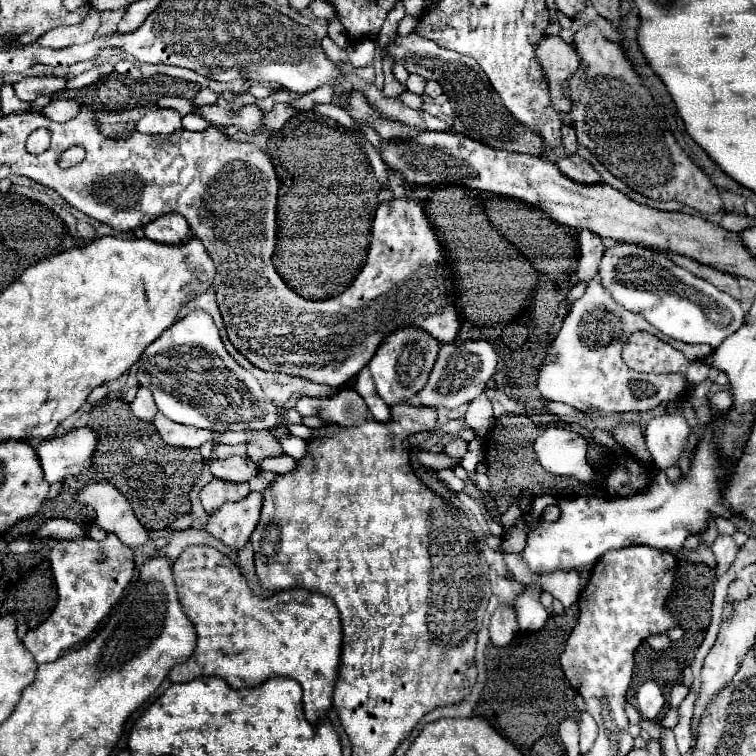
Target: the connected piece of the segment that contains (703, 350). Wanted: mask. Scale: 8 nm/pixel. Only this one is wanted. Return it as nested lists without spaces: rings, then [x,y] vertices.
[[[681,345],[681,351],[687,353],[689,359],[701,359],[701,357],[707,357],[713,353],[713,347],[711,345]]]

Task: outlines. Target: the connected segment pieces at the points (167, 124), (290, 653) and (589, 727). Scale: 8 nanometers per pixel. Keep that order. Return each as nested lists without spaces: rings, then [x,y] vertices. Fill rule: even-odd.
[[[151,109],[135,125],[135,131],[145,134],[171,134],[180,131],[182,117],[174,109]]]
[[[207,545],[187,547],[173,563],[173,579],[183,611],[195,627],[197,647],[185,663],[179,663],[169,671],[171,683],[183,683],[203,675],[215,675],[223,677],[233,689],[251,689],[263,685],[271,677],[289,677],[303,687],[307,721],[315,725],[319,723],[319,719],[327,717],[329,707],[333,705],[333,689],[339,681],[343,651],[343,629],[339,611],[333,601],[329,601],[325,595],[307,593],[301,589],[269,597],[255,595],[249,589],[239,565],[225,553]]]
[[[579,711],[579,745],[581,755],[585,755],[593,746],[598,735],[598,727],[595,719],[587,711]]]

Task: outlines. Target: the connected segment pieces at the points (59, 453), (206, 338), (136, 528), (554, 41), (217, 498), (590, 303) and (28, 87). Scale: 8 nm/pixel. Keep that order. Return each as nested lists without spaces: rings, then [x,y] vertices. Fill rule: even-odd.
[[[77,427],[61,437],[43,439],[35,449],[47,483],[61,483],[67,477],[77,477],[95,471],[93,457],[99,443],[99,433],[93,427]]]
[[[191,309],[189,315],[175,321],[157,341],[153,341],[143,351],[137,377],[139,385],[151,389],[159,411],[181,425],[193,425],[199,429],[227,433],[243,429],[267,429],[273,423],[277,423],[277,407],[265,399],[257,379],[227,353],[215,321],[203,309]]]
[[[89,483],[79,491],[77,499],[91,505],[97,511],[97,525],[109,533],[115,533],[125,545],[139,547],[151,539],[149,531],[133,515],[129,501],[109,483]]]
[[[545,35],[535,47],[535,57],[547,81],[551,107],[559,113],[567,113],[571,109],[571,101],[565,93],[567,77],[579,67],[579,57],[573,45],[565,43],[561,37]]]
[[[213,479],[199,493],[201,503],[209,515],[213,515],[227,501],[241,501],[251,493],[247,483],[225,483],[223,479]]]
[[[595,277],[583,297],[569,307],[561,331],[545,349],[545,359],[537,373],[539,393],[549,401],[561,401],[579,411],[597,415],[647,411],[659,403],[677,399],[687,385],[683,375],[638,373],[623,363],[623,341],[639,327],[639,317],[617,307]]]
[[[43,75],[43,77],[25,77],[19,83],[15,83],[13,89],[21,101],[33,101],[39,95],[49,95],[49,93],[57,93],[65,89],[67,83],[69,83],[67,77],[57,77],[57,75],[45,77]]]

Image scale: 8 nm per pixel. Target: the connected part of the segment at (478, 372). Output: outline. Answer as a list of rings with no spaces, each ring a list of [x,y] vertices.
[[[469,339],[459,345],[455,343],[441,345],[431,375],[425,387],[415,395],[413,403],[421,407],[447,407],[447,409],[457,409],[461,405],[467,405],[471,399],[483,393],[485,383],[495,373],[495,365],[497,365],[497,353],[483,339]]]

